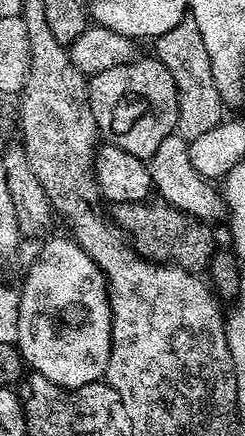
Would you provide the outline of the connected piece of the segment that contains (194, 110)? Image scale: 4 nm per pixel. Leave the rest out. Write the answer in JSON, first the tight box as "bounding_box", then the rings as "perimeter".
{"bounding_box":[153,20,224,142],"perimeter":[[[183,20],[182,24],[172,27],[172,31],[157,37],[153,45],[153,56],[168,67],[168,75],[172,75],[172,83],[176,86],[175,133],[191,142],[216,127],[224,117],[224,104],[212,79],[211,63],[204,48],[204,39],[200,36],[200,27],[196,27],[193,20]]]}

